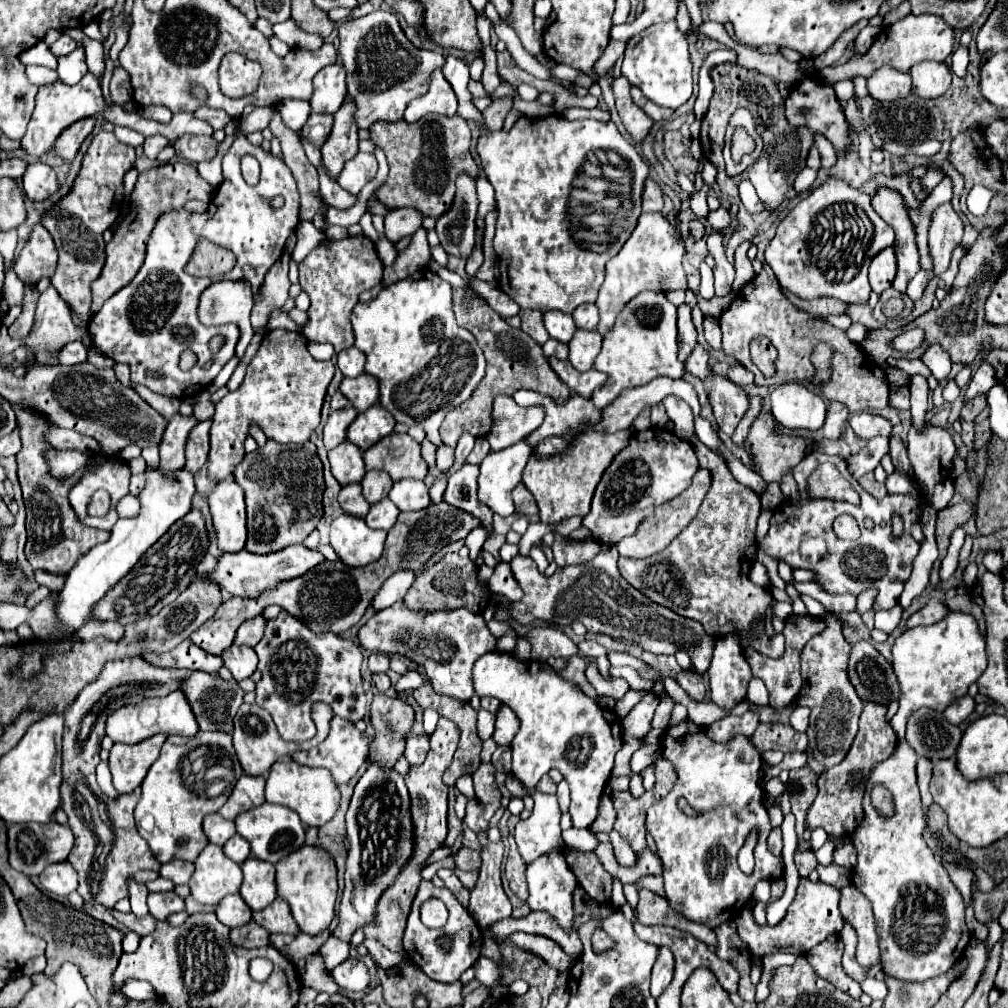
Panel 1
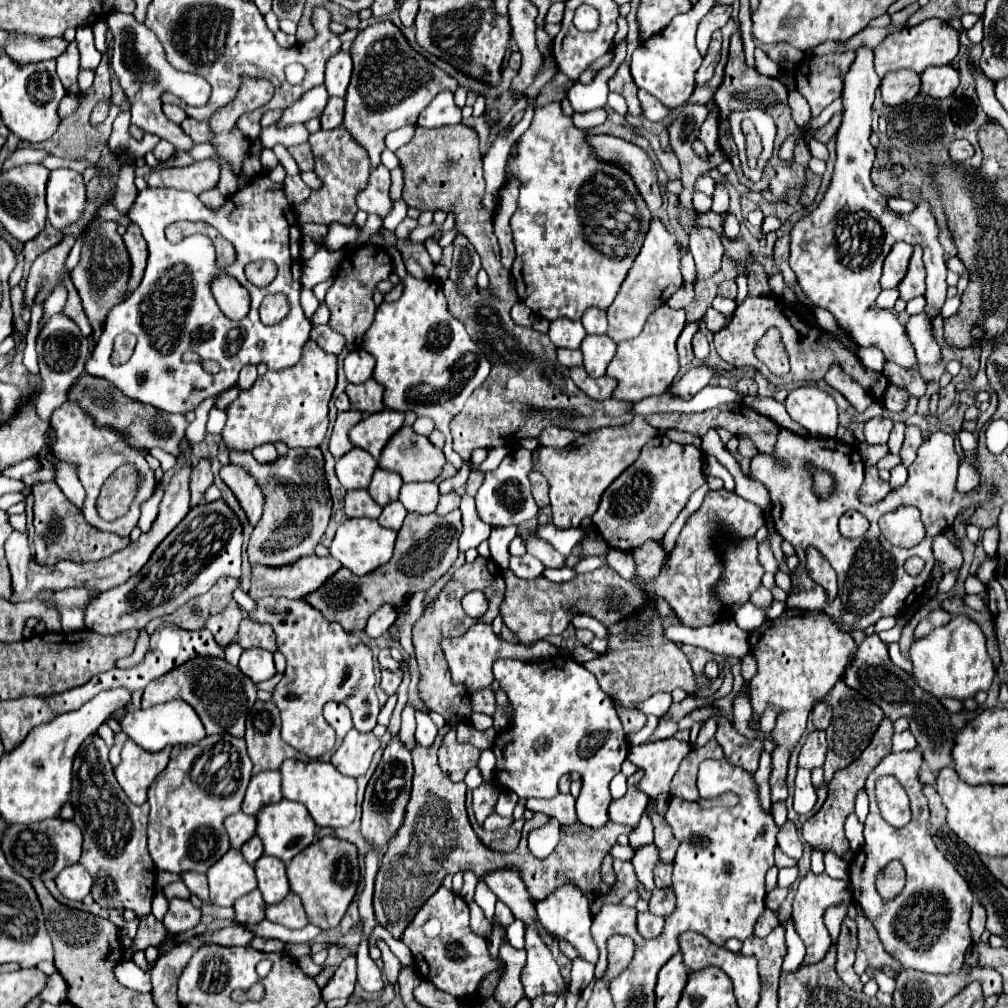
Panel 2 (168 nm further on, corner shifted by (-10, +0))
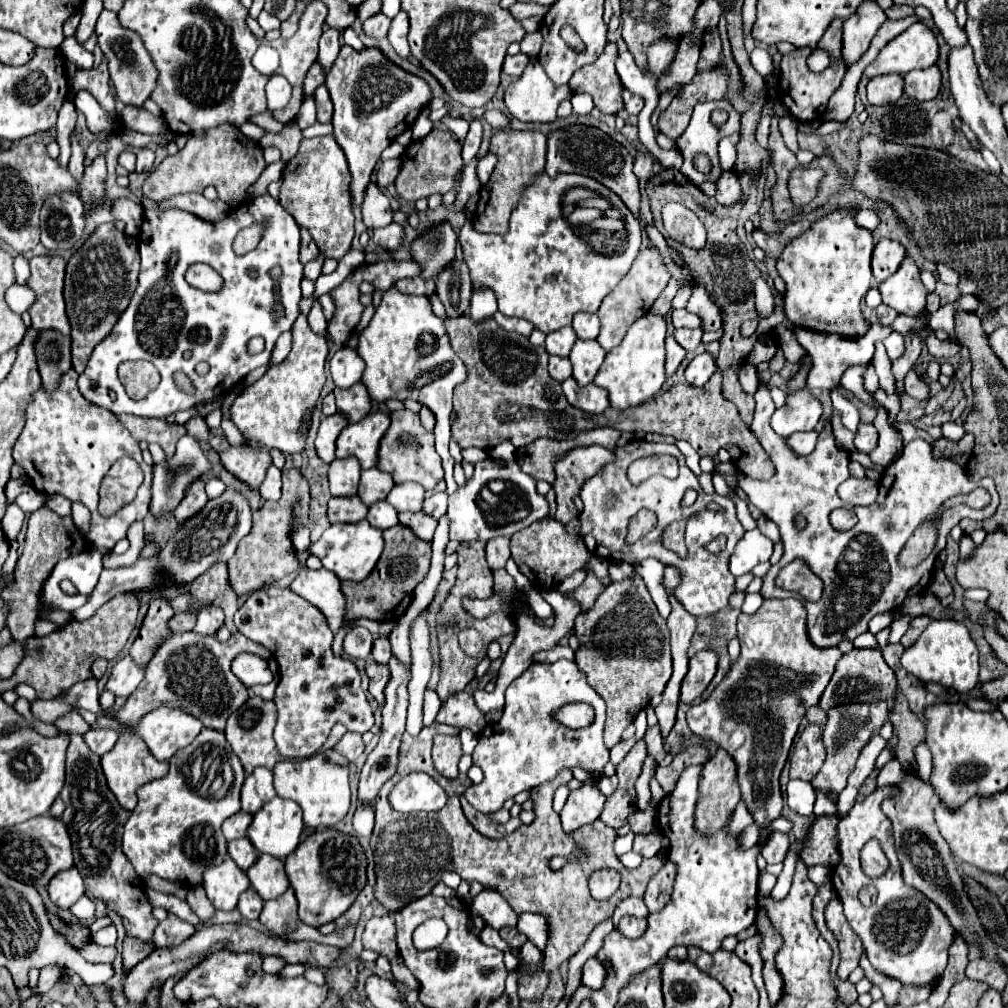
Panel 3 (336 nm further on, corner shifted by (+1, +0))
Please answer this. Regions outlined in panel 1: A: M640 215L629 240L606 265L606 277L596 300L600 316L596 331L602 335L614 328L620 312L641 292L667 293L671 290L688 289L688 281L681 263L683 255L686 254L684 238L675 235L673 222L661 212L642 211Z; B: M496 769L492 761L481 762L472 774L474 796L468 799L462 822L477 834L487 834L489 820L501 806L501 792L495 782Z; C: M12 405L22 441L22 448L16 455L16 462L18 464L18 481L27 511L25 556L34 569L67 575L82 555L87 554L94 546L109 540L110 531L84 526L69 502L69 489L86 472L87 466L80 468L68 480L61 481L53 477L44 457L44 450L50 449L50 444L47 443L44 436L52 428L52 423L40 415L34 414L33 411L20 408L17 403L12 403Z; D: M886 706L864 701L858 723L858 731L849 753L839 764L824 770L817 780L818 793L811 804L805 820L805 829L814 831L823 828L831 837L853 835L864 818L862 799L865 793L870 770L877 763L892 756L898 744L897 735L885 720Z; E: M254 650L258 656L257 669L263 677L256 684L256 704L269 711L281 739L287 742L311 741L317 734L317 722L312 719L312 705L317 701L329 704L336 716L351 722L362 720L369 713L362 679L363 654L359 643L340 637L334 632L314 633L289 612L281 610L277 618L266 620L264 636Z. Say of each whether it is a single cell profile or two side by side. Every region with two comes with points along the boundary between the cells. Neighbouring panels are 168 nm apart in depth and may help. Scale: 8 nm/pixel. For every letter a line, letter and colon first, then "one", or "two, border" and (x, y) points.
A: one
B: one
C: one
D: one
E: one

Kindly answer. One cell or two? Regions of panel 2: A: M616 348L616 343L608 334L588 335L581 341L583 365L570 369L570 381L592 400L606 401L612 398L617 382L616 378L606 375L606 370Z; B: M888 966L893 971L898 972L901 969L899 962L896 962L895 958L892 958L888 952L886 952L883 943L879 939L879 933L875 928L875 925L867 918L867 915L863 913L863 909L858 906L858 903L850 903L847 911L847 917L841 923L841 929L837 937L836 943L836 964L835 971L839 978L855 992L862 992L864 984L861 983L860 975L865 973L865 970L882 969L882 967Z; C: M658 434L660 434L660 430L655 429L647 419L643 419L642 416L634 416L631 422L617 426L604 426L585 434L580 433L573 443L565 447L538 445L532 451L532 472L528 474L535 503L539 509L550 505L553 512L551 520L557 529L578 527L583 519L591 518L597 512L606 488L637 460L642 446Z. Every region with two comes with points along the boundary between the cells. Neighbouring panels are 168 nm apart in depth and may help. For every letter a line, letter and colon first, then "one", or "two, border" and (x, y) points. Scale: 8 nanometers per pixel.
A: two, border (582, 366), (593, 377), (605, 375)
B: two, border (847, 917), (856, 925), (857, 947), (855, 949), (853, 969), (859, 975)
C: two, border (532, 469), (534, 468), (546, 480), (550, 504)

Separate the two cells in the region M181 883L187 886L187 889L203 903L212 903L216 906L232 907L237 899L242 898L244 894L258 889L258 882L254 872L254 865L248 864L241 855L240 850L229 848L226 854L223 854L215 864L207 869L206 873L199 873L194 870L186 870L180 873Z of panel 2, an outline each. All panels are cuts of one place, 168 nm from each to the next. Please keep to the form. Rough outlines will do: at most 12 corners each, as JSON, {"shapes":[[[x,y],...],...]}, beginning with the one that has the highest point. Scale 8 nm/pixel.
{"shapes":[[[229,848],[206,875],[210,903],[258,889],[254,865]],[[181,872],[181,883],[210,903],[206,873]]]}

